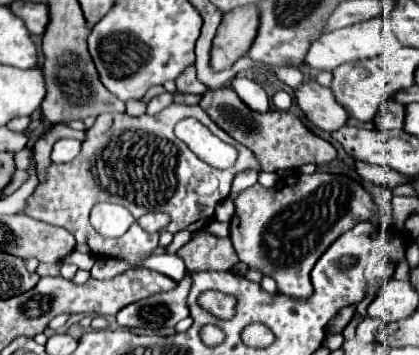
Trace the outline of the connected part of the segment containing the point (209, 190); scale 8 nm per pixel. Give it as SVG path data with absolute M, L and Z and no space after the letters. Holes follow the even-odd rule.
M170 104L156 116L142 114L132 118L128 114L100 114L96 122L86 130L80 154L66 164L50 164L46 168L46 180L36 186L28 196L24 214L40 222L66 228L82 244L88 244L98 256L122 258L128 262L140 262L158 246L158 232L148 234L136 224L120 238L104 238L90 226L90 208L98 202L116 202L130 210L138 220L148 212L166 212L172 216L168 232L176 234L180 230L196 232L202 230L214 218L214 206L228 198L234 176L240 170L258 168L254 154L220 130L200 106ZM184 118L196 118L208 126L214 136L232 144L238 150L236 164L224 170L212 168L202 162L180 138L174 134L176 122ZM198 202L204 204L204 210L198 210Z

